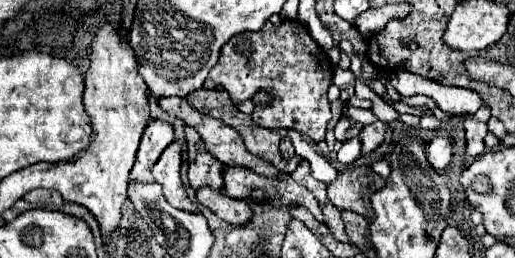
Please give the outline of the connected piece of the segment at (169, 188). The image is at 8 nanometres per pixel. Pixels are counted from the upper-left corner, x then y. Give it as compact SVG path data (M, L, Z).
M171 142L165 148L165 152L161 154L161 158L157 160L157 164L153 166L153 178L155 178L155 182L159 182L163 186L165 200L171 206L177 206L179 210L197 214L199 208L197 208L197 204L193 204L187 198L179 170L181 170L181 146L177 142Z

